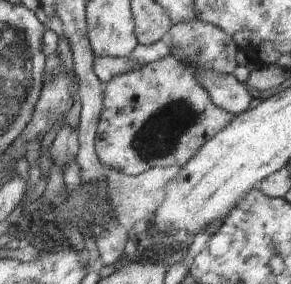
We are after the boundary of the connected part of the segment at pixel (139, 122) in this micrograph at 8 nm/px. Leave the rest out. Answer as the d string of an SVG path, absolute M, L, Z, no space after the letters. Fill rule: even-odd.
M172 54L131 73L113 77L106 85L104 105L96 138L96 152L107 170L112 169L121 176L137 176L155 167L183 168L209 139L223 131L236 117L218 107L211 99L211 93L201 87L201 83L195 79L191 69Z

